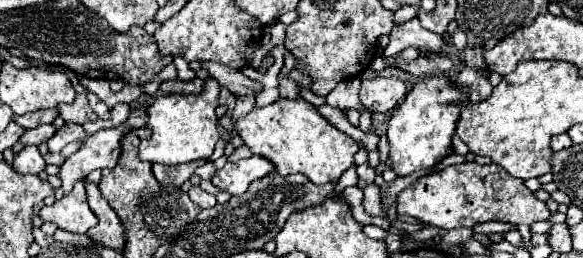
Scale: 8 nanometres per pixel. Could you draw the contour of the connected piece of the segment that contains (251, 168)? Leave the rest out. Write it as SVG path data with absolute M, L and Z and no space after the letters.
M250 156L238 162L226 162L222 170L216 172L212 184L230 196L240 196L254 180L264 178L274 170L274 164L262 156Z

